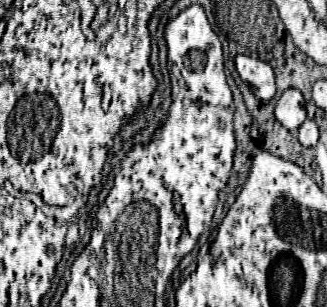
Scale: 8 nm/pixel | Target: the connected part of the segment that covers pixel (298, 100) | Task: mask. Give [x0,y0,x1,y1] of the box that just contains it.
[276,89,306,131]

